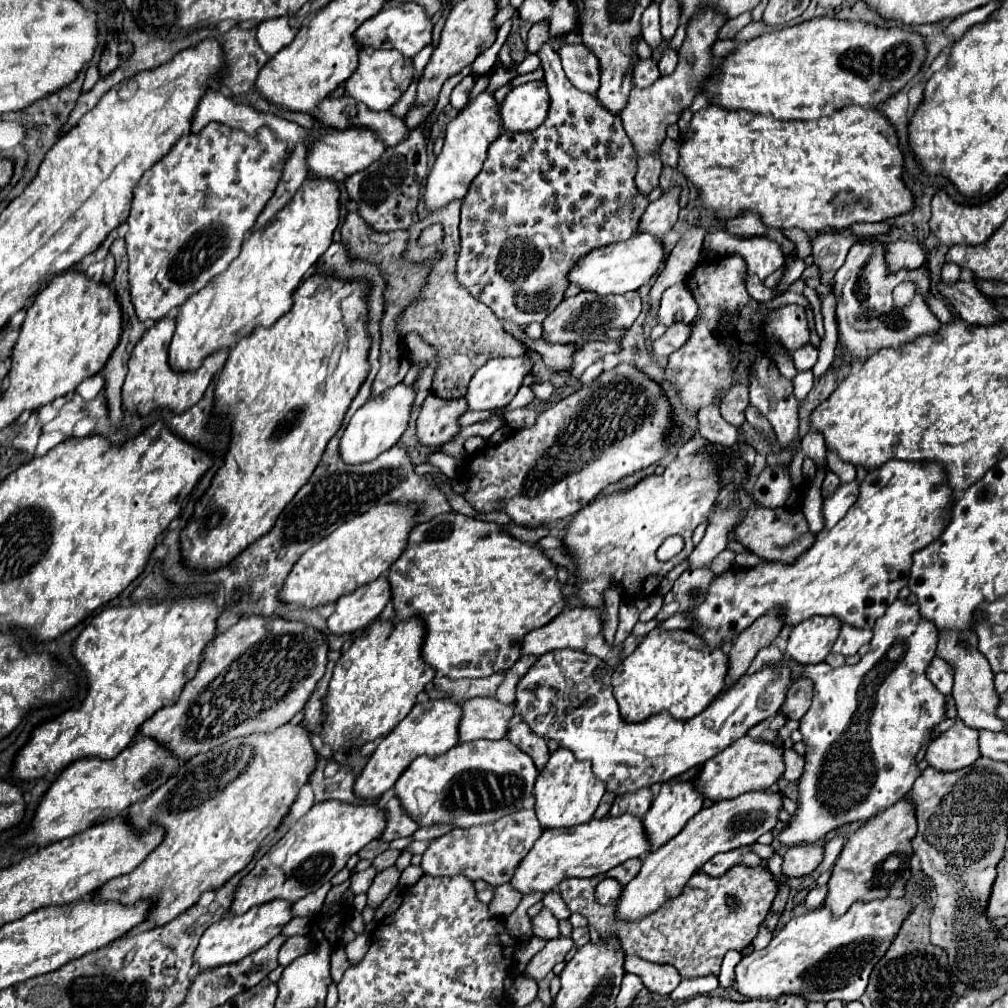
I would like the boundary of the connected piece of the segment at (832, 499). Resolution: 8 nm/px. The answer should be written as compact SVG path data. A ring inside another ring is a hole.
M857 482L839 484L839 488L831 496L825 496L823 498L823 520L825 520L825 526L823 528L835 526L845 516L845 512L855 504L857 496L859 496Z

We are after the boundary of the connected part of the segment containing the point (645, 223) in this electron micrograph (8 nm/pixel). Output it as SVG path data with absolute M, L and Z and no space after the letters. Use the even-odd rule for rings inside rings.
M671 184L655 202L649 202L649 206L639 222L639 232L649 232L657 238L663 238L677 222L679 194L681 194L681 186Z

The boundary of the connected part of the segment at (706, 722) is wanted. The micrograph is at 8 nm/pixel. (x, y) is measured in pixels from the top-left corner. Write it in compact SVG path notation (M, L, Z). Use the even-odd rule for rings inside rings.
M555 650L541 656L537 664L519 680L515 708L521 714L523 722L527 722L535 734L547 740L557 740L561 746L573 750L579 760L591 760L595 776L607 784L607 792L615 792L617 796L677 778L683 772L691 770L691 766L703 766L709 758L745 736L749 728L769 716L775 716L777 710L783 706L789 684L793 682L791 668L763 666L755 674L743 674L735 686L721 692L721 696L717 696L701 714L689 720L675 720L667 716L667 712L659 712L639 724L629 724L619 716L617 700L611 694L611 676L613 668L597 656L589 656L579 650Z

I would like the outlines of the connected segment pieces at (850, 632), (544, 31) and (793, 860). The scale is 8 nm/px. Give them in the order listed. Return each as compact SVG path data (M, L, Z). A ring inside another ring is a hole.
M843 624L841 634L833 644L833 652L839 652L843 656L853 656L863 644L871 640L871 636L873 636L873 630L869 628L853 628L849 624Z
M539 22L539 24L533 24L531 30L529 30L529 40L527 40L527 50L529 54L539 54L539 48L549 42L551 36L549 36L549 26L547 22Z
M805 844L789 848L783 858L783 874L787 878L799 878L811 874L821 864L823 852L825 850L821 844Z

